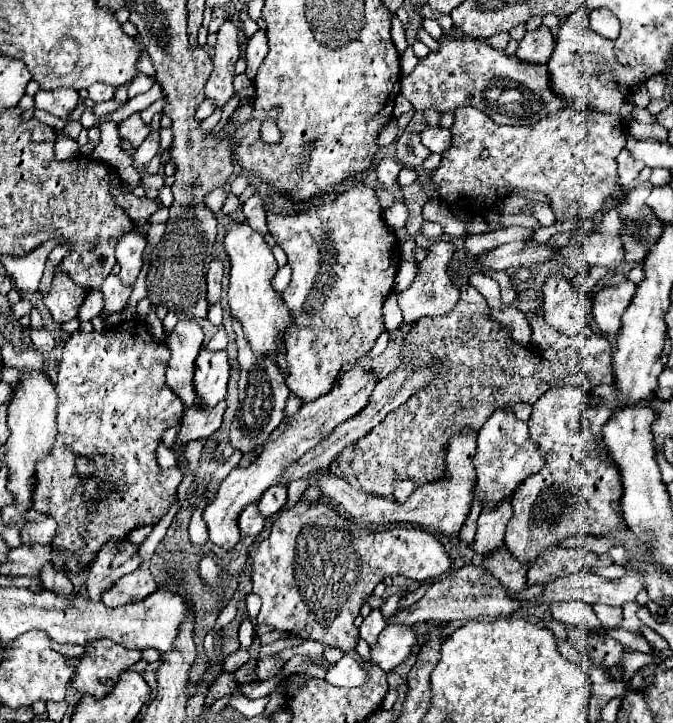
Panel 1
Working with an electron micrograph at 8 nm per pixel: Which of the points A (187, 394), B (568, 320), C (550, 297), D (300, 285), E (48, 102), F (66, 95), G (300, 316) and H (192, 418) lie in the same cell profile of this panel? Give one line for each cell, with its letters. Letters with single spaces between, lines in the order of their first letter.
A
B C
D G
E F
H

